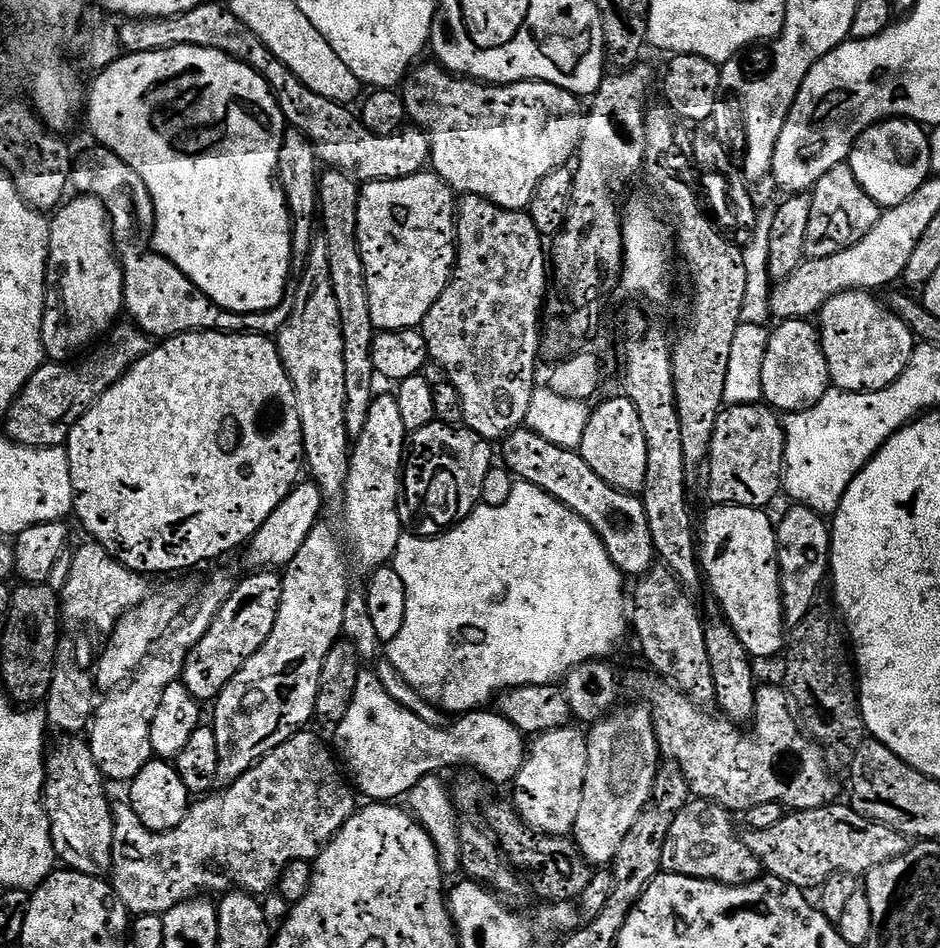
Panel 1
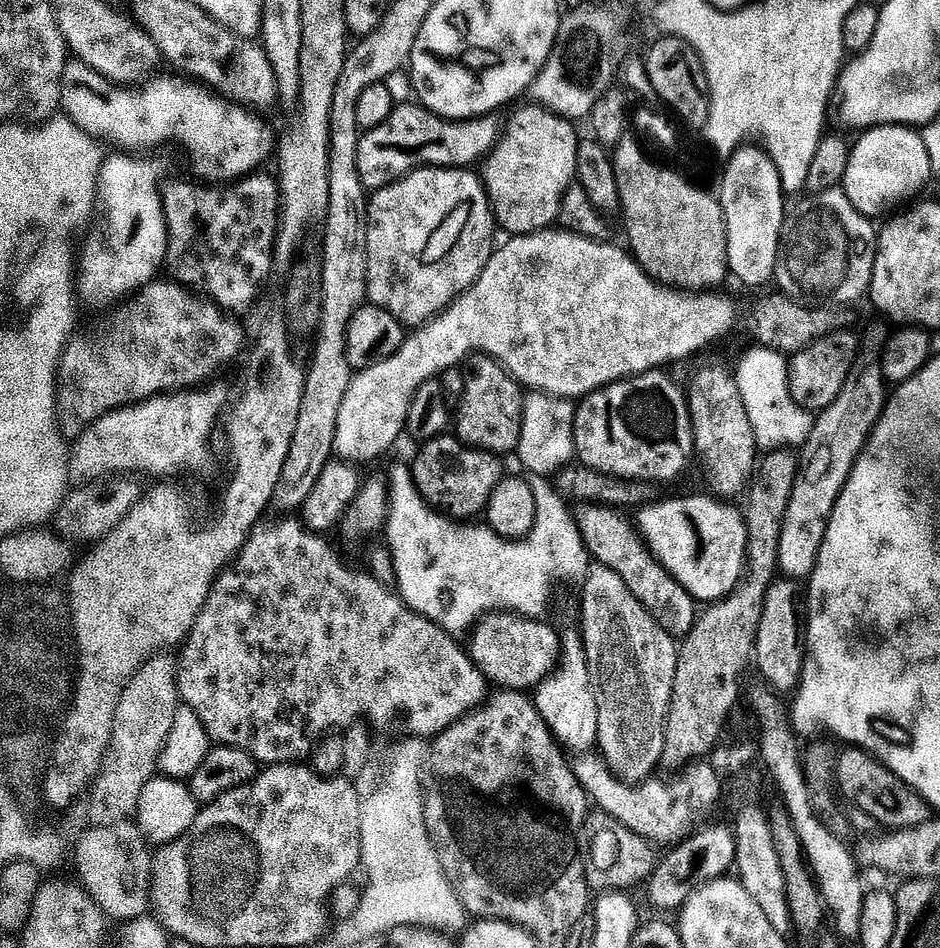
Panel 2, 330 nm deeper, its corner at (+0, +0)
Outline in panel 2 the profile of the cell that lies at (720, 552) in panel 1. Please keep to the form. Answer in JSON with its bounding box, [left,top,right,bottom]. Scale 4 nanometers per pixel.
[634,494,746,602]

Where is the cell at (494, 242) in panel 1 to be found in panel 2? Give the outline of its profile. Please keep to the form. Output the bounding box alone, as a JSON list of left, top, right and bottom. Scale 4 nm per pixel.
[454,354,524,453]

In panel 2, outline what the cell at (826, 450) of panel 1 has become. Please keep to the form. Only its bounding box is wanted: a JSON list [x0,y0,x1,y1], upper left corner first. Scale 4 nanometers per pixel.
[734,346,814,452]

